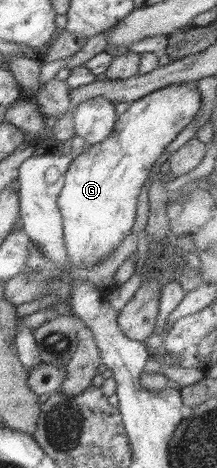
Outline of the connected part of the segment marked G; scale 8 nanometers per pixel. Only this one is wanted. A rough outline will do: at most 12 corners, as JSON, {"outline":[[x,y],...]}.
{"outline":[[170,84],[129,103],[64,173],[70,269],[98,265],[136,197],[200,109]]}

